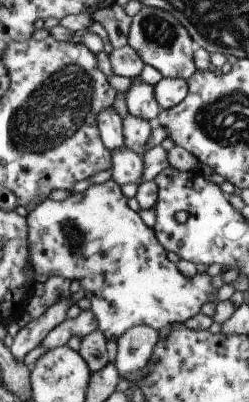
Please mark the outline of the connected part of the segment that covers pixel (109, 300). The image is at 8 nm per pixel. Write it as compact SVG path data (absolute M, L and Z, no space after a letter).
M112 179L105 181L101 184L90 184L83 192L75 193L71 192L70 195L64 201L53 201L46 198L39 204L36 204L28 213L23 213L25 216L25 222L27 225L27 250L29 260L35 275L42 275L46 273L60 275L68 279L78 279L80 281L80 287L84 289L84 295L90 301L89 310L92 311L97 321L97 328L104 334L104 337L108 341L109 347L113 347L114 341L120 337L127 329L137 325L149 325L156 331L162 329L165 325L171 325L172 323L183 323L186 319L190 319L193 315L200 312L200 307L208 301L212 301L216 305L218 300L216 299L217 289L212 287L210 277L206 272L196 272L191 278L185 278L179 269L166 258L166 250L158 243L153 229L146 227L144 222L139 216L139 212L130 210L126 206L127 198L120 192L120 186Z

